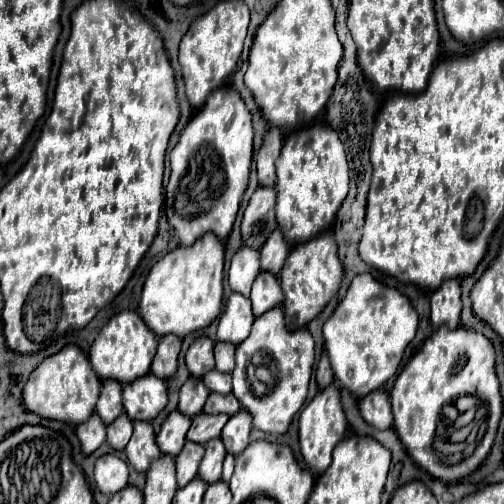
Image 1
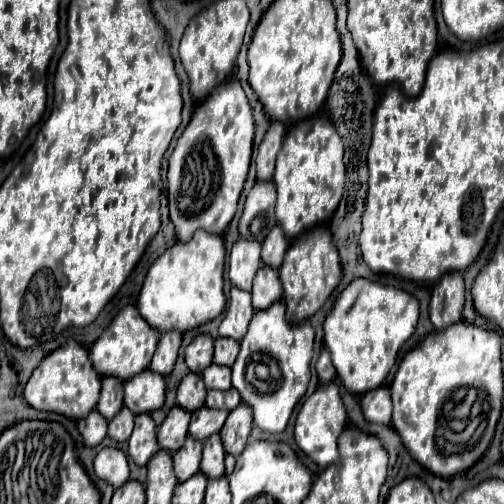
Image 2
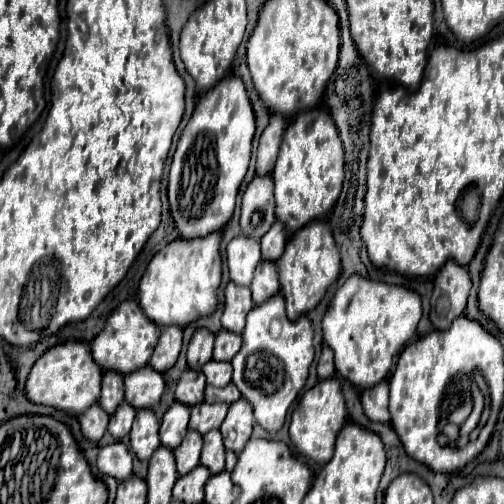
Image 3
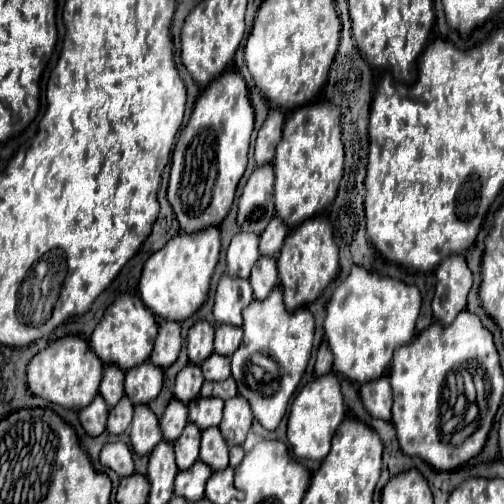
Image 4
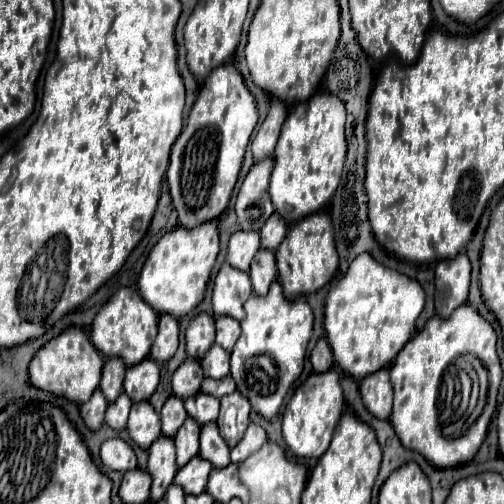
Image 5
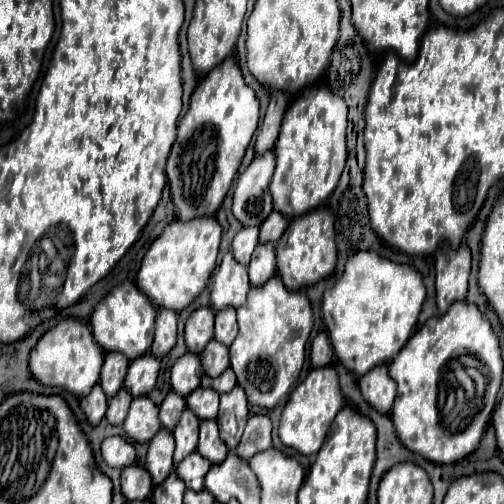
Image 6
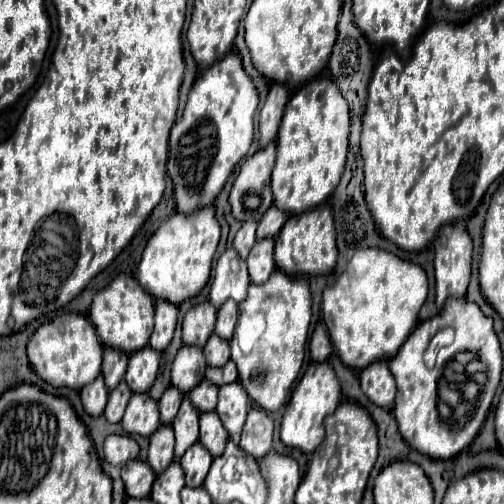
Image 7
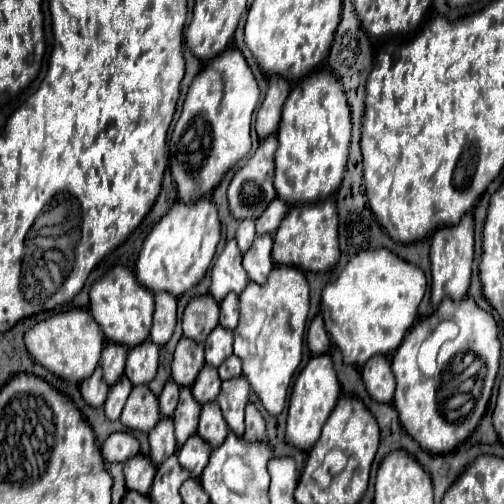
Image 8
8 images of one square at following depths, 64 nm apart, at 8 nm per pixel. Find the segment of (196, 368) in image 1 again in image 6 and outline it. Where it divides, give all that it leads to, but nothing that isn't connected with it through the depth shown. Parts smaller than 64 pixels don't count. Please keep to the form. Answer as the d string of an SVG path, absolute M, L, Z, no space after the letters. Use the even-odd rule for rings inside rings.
M212 308L194 310L186 320L184 328L188 350L200 354L212 336L214 336L214 310Z

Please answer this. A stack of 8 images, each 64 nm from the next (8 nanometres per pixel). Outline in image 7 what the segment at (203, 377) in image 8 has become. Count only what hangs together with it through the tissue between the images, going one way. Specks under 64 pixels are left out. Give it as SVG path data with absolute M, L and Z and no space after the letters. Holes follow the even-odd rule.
M206 378L188 392L192 404L200 410L200 412L208 412L216 408L216 396L218 396L218 386L210 384Z

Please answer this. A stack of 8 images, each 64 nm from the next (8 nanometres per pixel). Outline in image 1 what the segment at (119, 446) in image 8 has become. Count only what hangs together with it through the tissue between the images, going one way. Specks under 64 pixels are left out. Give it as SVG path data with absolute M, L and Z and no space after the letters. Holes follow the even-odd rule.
M104 454L96 460L94 480L106 494L116 494L128 484L128 464L116 454Z

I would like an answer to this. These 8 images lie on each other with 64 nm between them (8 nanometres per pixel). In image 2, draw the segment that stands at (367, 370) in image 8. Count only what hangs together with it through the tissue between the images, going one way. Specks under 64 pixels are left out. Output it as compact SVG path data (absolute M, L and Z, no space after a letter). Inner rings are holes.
M380 386L380 388L374 388L372 392L362 394L360 404L364 410L364 418L368 422L384 424L384 426L390 424L392 402L390 402L390 390L386 386Z

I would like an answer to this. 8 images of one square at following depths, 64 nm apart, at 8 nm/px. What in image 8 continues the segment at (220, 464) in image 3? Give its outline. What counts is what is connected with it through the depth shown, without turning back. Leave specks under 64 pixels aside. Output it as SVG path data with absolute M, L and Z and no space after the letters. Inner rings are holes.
M216 402L204 404L202 406L202 416L200 416L200 426L198 426L198 434L212 446L216 448L218 444L222 444L224 436L228 434L228 426L226 420L222 416L222 410Z

